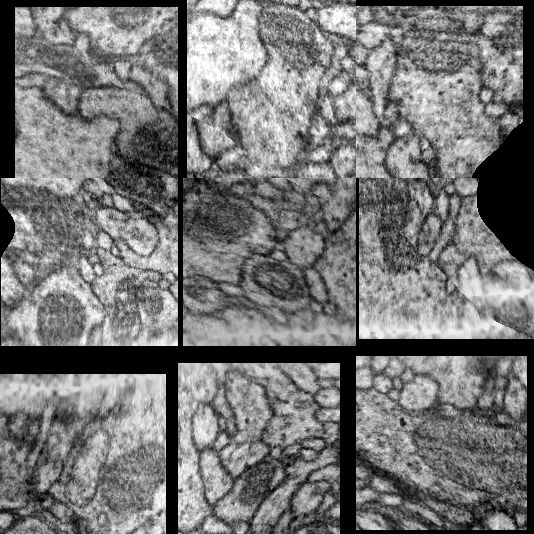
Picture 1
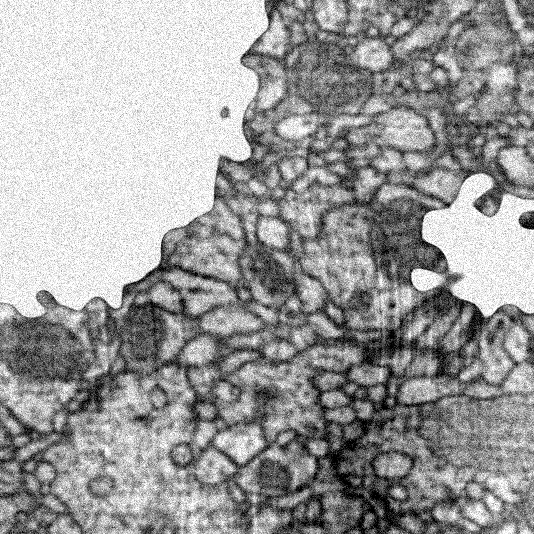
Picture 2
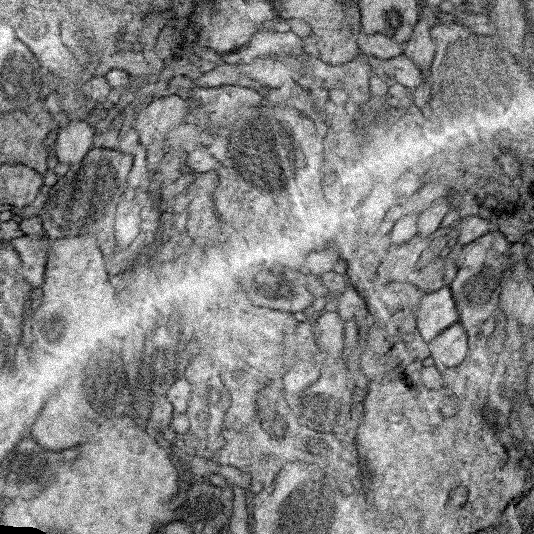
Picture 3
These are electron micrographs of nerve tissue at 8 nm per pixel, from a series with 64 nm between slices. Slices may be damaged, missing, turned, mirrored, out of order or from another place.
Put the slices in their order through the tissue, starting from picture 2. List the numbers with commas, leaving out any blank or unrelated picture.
2, 3, 1

